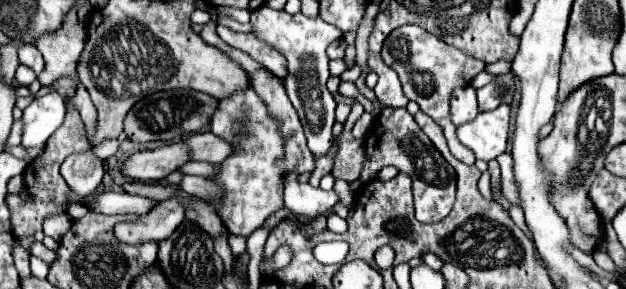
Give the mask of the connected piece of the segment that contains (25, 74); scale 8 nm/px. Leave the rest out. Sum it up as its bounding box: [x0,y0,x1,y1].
[16,66,36,86]

